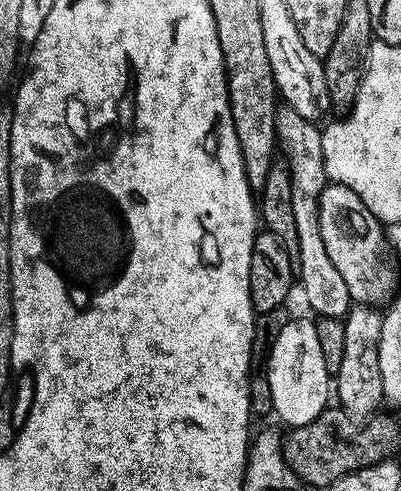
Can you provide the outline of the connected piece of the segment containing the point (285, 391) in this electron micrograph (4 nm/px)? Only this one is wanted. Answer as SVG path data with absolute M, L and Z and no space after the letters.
M291 318L271 342L269 352L269 385L273 412L290 429L306 426L331 404L331 374L323 363L317 325L311 319Z

